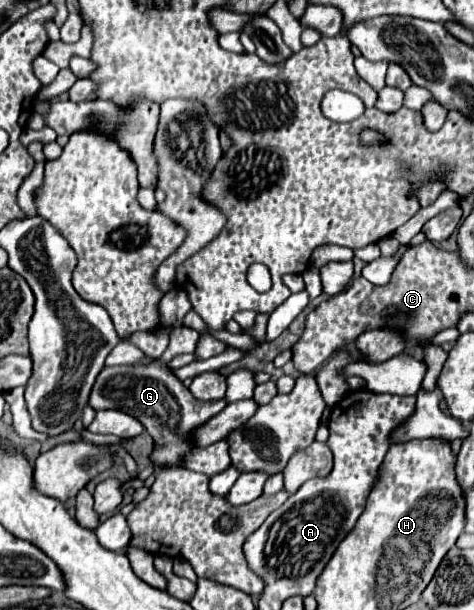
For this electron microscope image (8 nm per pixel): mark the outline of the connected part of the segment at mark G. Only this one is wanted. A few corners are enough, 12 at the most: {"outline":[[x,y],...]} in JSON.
{"outline":[[165,362],[105,366],[95,410],[135,416],[153,438],[149,460],[179,468],[193,430],[225,400],[199,402]]}

